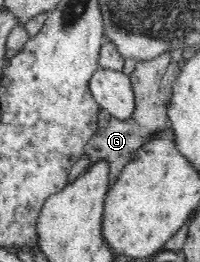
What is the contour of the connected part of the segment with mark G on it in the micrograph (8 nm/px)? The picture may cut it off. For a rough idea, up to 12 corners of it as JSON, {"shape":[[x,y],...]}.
{"shape":[[163,52],[128,75],[135,96],[129,120],[99,110],[82,153],[108,163],[112,186],[137,150],[170,127],[159,97]]}

